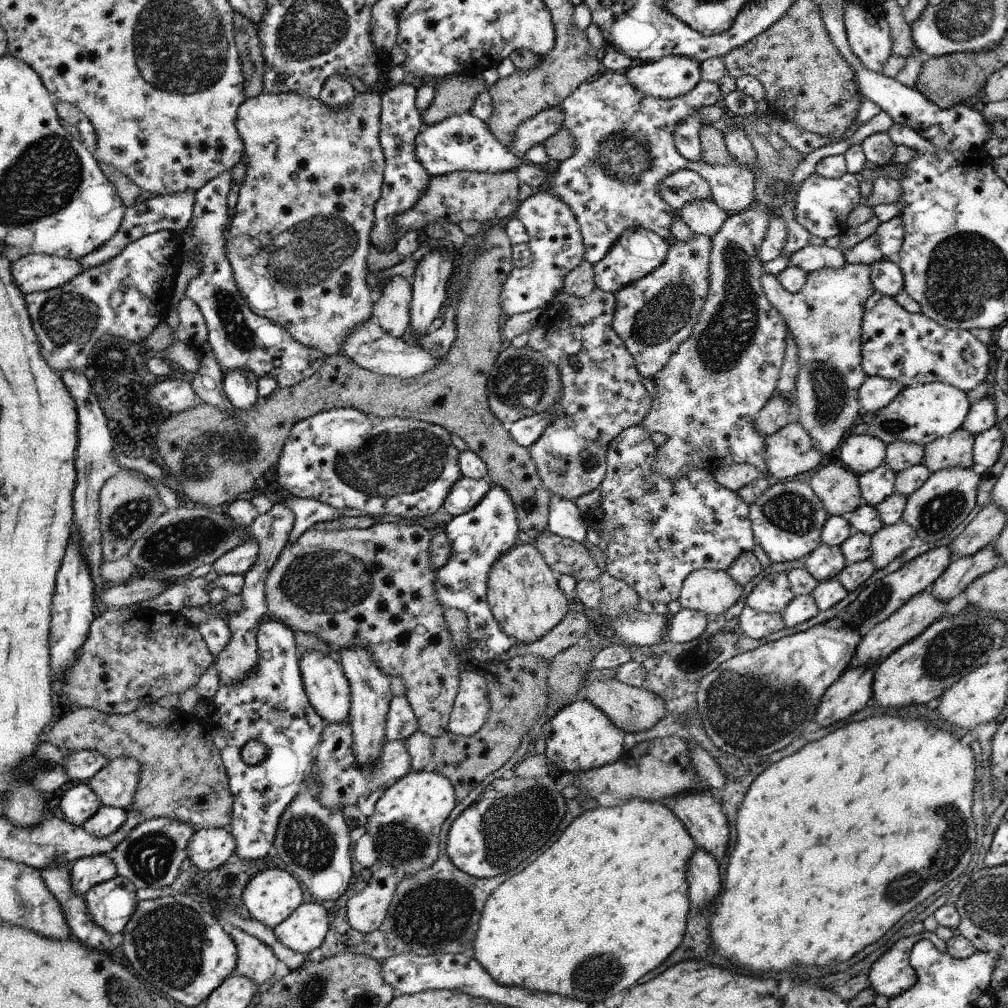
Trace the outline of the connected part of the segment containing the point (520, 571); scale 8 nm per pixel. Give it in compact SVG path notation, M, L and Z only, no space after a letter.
M530 539L512 547L492 565L487 580L487 601L502 632L515 641L514 646L541 639L569 613L569 597L558 587L557 580L558 575Z

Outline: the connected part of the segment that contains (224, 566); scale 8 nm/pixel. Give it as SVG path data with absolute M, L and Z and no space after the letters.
M254 538L238 545L226 554L223 554L218 560L213 562L213 570L220 575L244 575L250 567L256 562L259 553L259 544Z

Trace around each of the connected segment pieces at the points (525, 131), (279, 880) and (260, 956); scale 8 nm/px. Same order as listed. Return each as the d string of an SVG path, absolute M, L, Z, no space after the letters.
M560 105L535 114L516 130L515 141L510 150L522 160L529 148L544 143L547 138L562 129L564 119L563 108Z
M264 869L248 881L243 888L241 900L242 906L249 913L248 916L273 929L281 922L286 921L302 905L304 892L295 875L286 872L286 869Z
M233 927L231 937L239 946L238 974L254 979L257 986L272 982L276 976L276 955L267 943L262 944L255 936L238 927Z

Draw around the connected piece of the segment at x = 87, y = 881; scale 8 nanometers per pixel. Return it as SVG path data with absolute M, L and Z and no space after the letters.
M97 854L79 858L71 865L73 889L85 895L94 885L110 881L118 874L117 864L110 854Z

